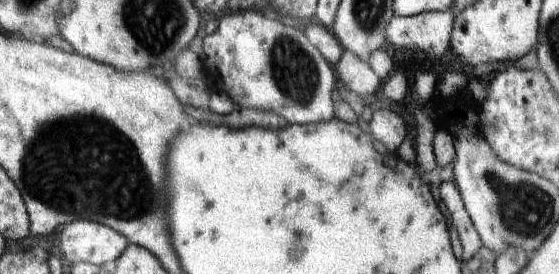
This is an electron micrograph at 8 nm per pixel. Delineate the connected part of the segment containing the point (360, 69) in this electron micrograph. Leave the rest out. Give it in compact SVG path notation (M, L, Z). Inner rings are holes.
M347 50L343 51L336 71L339 85L355 91L360 97L372 95L382 83L364 60Z

